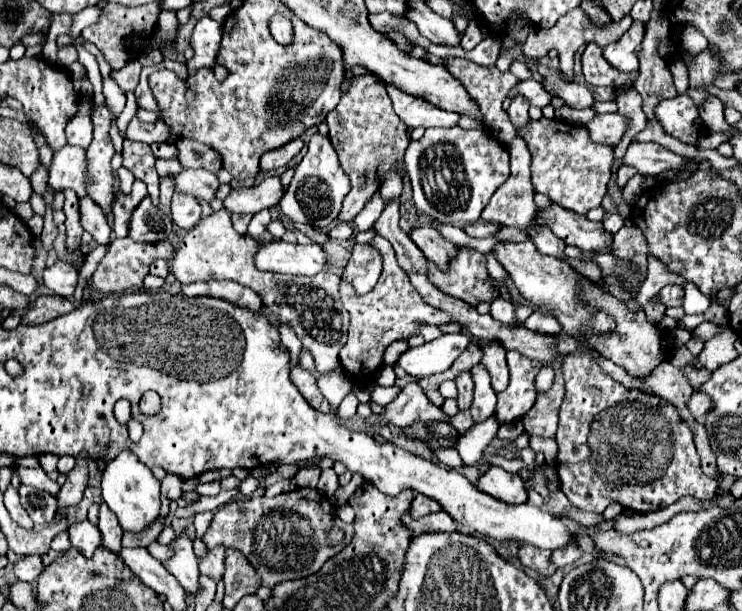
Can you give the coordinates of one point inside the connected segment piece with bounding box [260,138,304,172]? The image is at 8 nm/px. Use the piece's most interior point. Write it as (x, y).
(274, 159)

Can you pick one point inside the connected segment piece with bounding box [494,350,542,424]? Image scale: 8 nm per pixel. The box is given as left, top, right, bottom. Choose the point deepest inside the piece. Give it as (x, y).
(513, 403)

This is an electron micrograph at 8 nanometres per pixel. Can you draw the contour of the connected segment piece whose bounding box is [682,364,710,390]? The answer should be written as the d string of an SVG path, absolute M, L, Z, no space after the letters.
M692 364L684 366L684 368L682 368L682 372L684 372L684 376L690 380L690 384L692 384L692 388L694 388L694 390L698 390L700 382L708 380L708 376L710 376L710 372L708 372L706 368L696 368L696 366L692 366Z

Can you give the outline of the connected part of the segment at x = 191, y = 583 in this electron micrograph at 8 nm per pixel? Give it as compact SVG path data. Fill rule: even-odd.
M188 532L178 534L168 546L172 548L174 554L172 558L162 562L164 568L178 578L184 590L196 592L198 590L198 558L192 550L192 540Z

